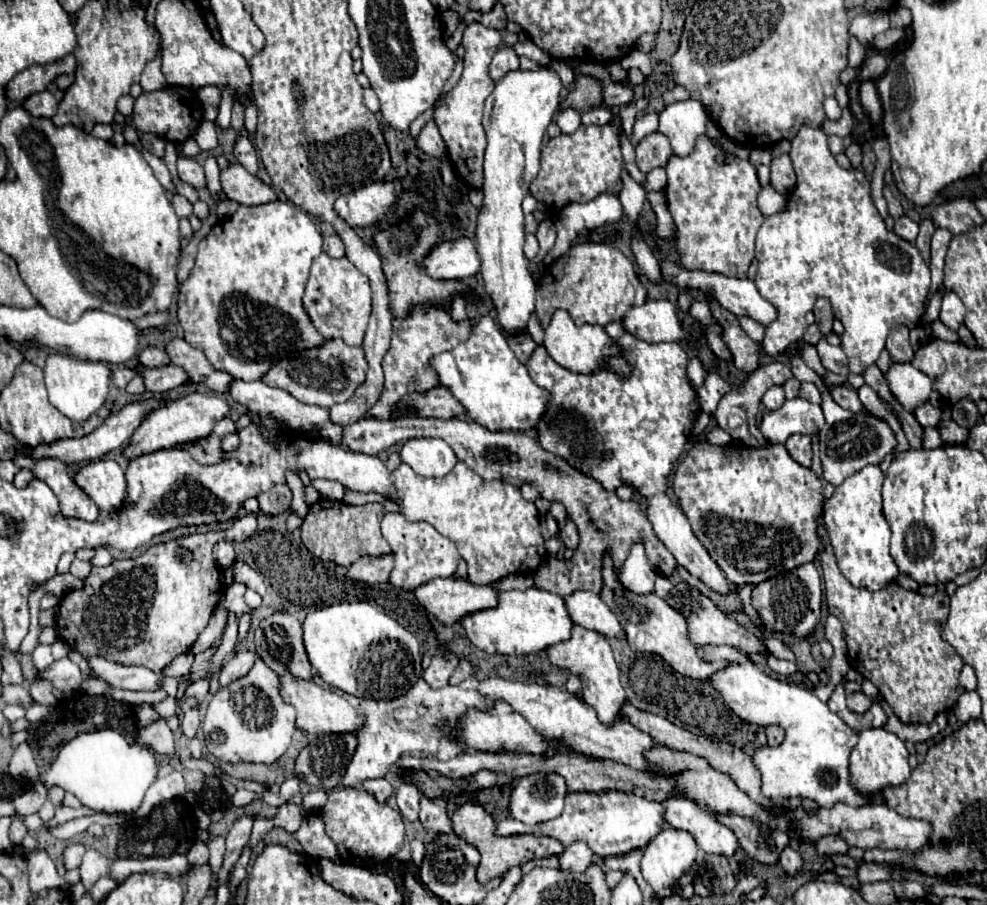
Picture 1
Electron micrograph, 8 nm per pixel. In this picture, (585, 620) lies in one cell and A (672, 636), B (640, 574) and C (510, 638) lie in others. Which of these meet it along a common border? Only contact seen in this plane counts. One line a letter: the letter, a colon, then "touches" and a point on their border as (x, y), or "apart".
A: touches (615, 615)
B: apart
C: touches (568, 611)

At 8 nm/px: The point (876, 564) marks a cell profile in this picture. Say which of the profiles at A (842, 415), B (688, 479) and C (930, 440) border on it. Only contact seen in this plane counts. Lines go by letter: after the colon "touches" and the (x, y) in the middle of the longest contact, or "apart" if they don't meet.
A: touches (857, 471)
B: touches (822, 509)
C: apart

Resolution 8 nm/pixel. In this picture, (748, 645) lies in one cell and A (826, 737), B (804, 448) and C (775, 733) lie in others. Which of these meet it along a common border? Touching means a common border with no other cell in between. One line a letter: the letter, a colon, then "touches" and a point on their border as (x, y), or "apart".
A: touches (727, 645)
B: apart
C: apart

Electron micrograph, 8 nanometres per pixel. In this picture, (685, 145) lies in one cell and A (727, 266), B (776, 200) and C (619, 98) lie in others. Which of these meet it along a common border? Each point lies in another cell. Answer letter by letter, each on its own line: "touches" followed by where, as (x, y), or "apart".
A: touches (693, 148)
B: apart
C: apart

